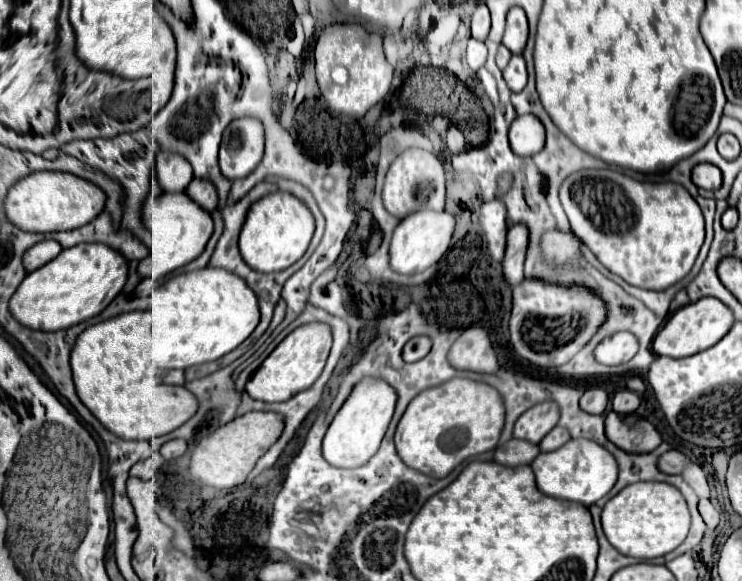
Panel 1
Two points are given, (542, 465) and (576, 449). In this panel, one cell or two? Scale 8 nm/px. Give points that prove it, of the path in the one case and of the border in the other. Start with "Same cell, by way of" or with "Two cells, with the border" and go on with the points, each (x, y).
Same cell, by way of (559, 454)

